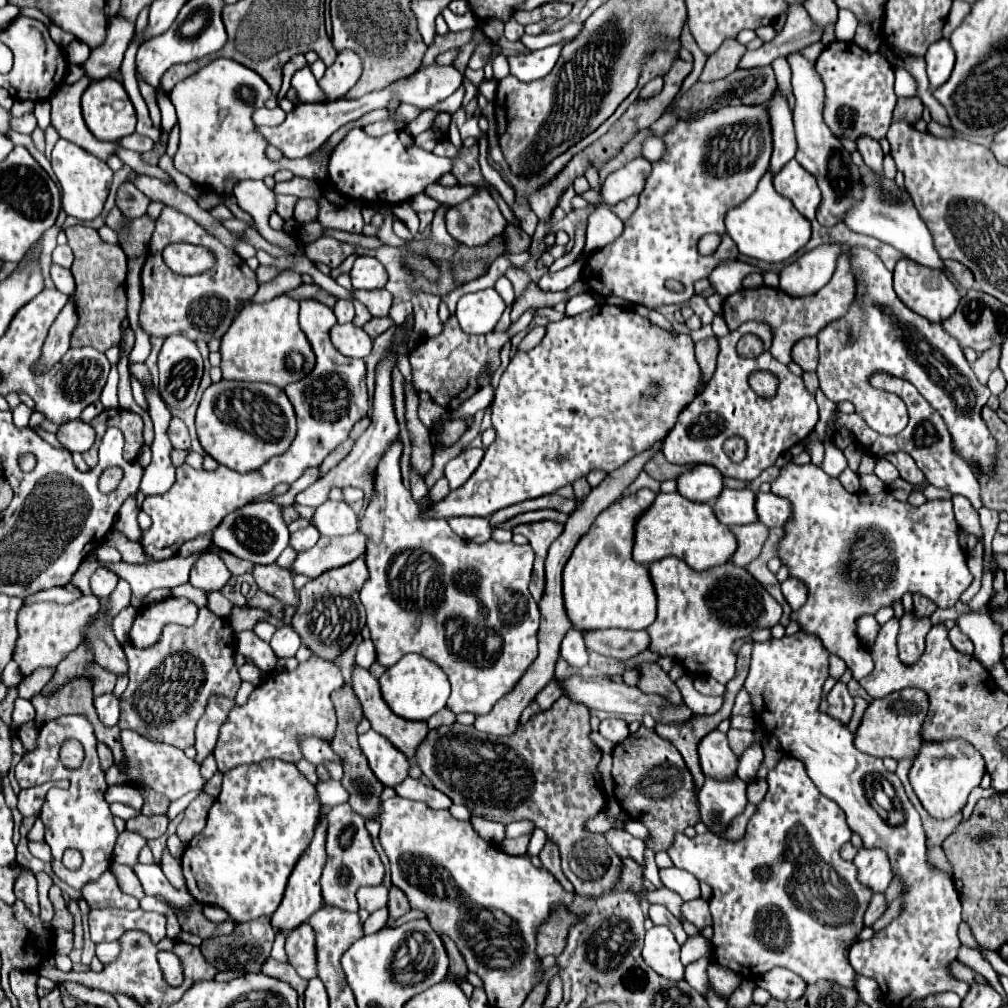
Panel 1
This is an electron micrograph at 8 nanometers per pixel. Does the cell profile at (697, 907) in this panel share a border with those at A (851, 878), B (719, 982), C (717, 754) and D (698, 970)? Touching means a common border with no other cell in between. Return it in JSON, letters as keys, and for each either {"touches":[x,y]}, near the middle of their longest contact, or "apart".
{"A":{"touches":[709,913]},"B":"apart","C":"apart","D":"apart"}

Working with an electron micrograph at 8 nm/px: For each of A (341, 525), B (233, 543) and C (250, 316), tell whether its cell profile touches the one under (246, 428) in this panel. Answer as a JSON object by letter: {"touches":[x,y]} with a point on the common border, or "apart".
{"A":"apart","B":"apart","C":{"touches":[254,381]}}

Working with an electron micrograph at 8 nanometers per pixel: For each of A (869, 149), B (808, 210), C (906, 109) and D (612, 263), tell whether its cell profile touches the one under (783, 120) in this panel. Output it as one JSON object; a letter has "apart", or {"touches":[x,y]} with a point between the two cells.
{"A":"apart","B":{"touches":[783,166]},"C":"apart","D":{"touches":[771,135]}}

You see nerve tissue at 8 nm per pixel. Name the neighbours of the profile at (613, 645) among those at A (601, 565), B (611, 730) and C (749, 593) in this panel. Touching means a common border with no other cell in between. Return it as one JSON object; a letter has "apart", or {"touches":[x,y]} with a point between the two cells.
{"A":{"touches":[613,627]},"B":"apart","C":{"touches":[648,638]}}

